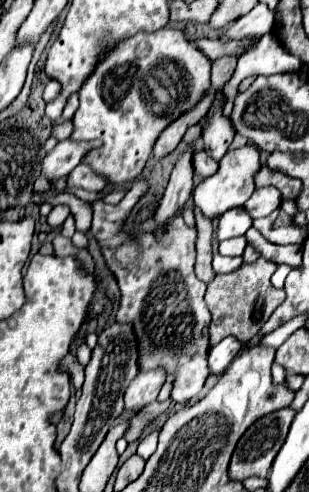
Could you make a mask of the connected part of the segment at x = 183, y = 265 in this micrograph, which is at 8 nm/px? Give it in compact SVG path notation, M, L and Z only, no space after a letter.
M136 182L126 196L118 204L94 202L94 220L92 232L102 244L104 258L108 268L118 278L120 286L120 308L116 314L118 324L132 324L136 332L136 340L140 346L140 372L152 368L164 368L166 374L178 374L172 382L172 400L188 402L198 396L204 388L206 378L210 376L208 368L208 324L212 320L210 310L204 304L206 284L196 278L196 230L186 226L182 216L174 216L166 228L166 234L156 240L152 232L140 232L140 260L132 268L122 268L114 258L114 250L110 250L110 242L126 240L126 234L118 234L120 224L126 220L130 210L146 190L144 182Z

